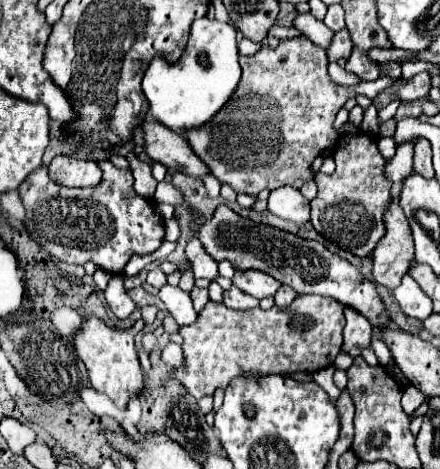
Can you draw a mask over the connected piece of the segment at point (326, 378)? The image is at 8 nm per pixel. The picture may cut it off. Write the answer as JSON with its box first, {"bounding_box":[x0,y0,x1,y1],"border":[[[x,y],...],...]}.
{"bounding_box":[312,366,342,402],"border":[[[328,366],[328,368],[324,368],[324,370],[320,370],[320,372],[316,372],[312,378],[314,378],[314,382],[320,386],[320,388],[324,388],[326,390],[326,394],[328,396],[332,396],[332,400],[336,402],[338,398],[340,398],[340,394],[342,394],[342,390],[340,388],[336,388],[336,384],[332,382],[332,374],[334,374],[334,366]]]}

